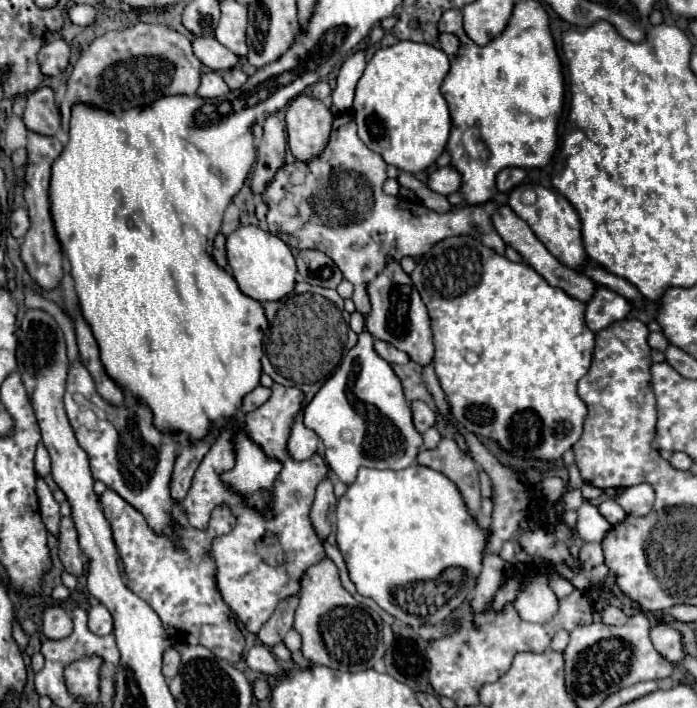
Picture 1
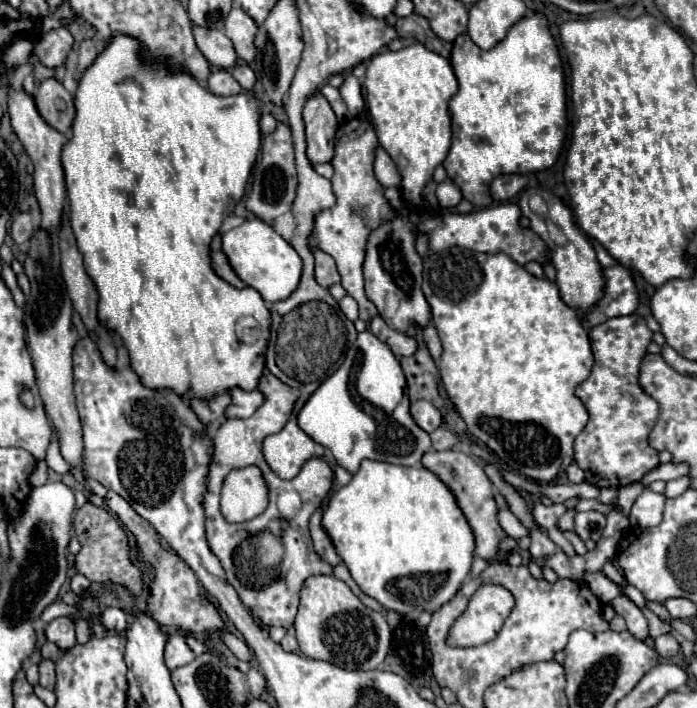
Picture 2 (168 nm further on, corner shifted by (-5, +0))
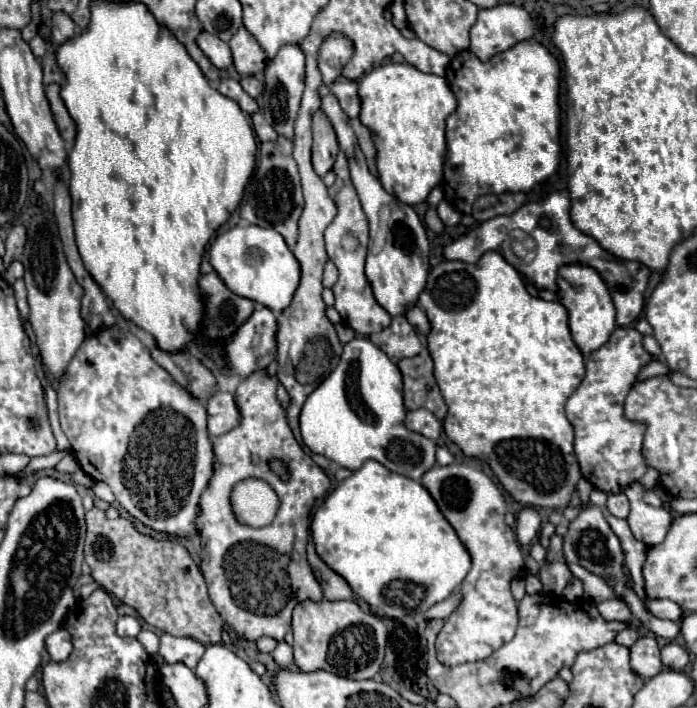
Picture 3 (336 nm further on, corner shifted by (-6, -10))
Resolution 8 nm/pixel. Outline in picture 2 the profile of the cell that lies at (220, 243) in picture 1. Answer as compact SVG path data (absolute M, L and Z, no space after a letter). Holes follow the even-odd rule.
M213 252L211 254L211 268L213 268L213 272L219 276L219 278L223 278L227 284L231 284L233 288L243 288L245 286L245 282L241 282L241 278L233 272L233 268L229 266L229 262L227 262L227 258L225 258L225 254L223 252Z

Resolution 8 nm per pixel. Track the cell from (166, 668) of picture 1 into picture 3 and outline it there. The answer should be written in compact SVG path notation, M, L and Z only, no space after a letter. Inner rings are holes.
M172 634L160 636L160 652L158 654L164 658L166 664L182 662L194 670L198 660L202 658L204 650L206 650L206 646L194 638L178 638Z

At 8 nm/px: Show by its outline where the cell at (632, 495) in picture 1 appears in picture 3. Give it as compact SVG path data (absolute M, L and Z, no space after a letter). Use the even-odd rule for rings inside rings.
M628 490L626 494L630 500L628 524L634 538L644 542L646 546L660 544L672 524L672 514L666 508L654 508L644 504L640 494L634 494L632 490Z

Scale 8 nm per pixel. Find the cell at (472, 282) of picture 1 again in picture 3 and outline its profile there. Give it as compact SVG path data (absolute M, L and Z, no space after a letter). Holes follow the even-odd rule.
M486 252L476 264L448 262L448 260L440 262L438 266L434 266L430 270L428 282L426 282L424 290L420 292L418 304L426 310L426 316L428 316L430 326L432 326L432 330L428 334L428 350L430 350L430 356L434 360L436 384L438 384L438 388L440 388L444 400L446 400L446 406L448 406L448 414L446 414L446 420L444 420L446 436L462 448L464 456L488 462L490 468L494 470L494 474L498 476L498 480L502 482L502 486L518 502L528 504L528 506L556 508L556 510L566 506L570 502L570 496L576 490L576 482L582 478L582 474L580 474L580 468L578 468L578 460L574 456L574 426L566 418L564 404L566 404L568 396L584 380L584 374L586 374L584 356L582 356L580 348L574 344L574 340L570 336L566 308L560 302L548 302L548 300L542 300L538 296L530 296L526 292L522 280L520 280L520 274L498 252Z

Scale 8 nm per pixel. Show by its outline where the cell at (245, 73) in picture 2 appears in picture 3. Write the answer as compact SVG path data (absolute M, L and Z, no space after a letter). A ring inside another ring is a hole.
M242 76L240 84L242 84L244 92L252 98L258 98L262 94L262 82L258 82L254 76Z

